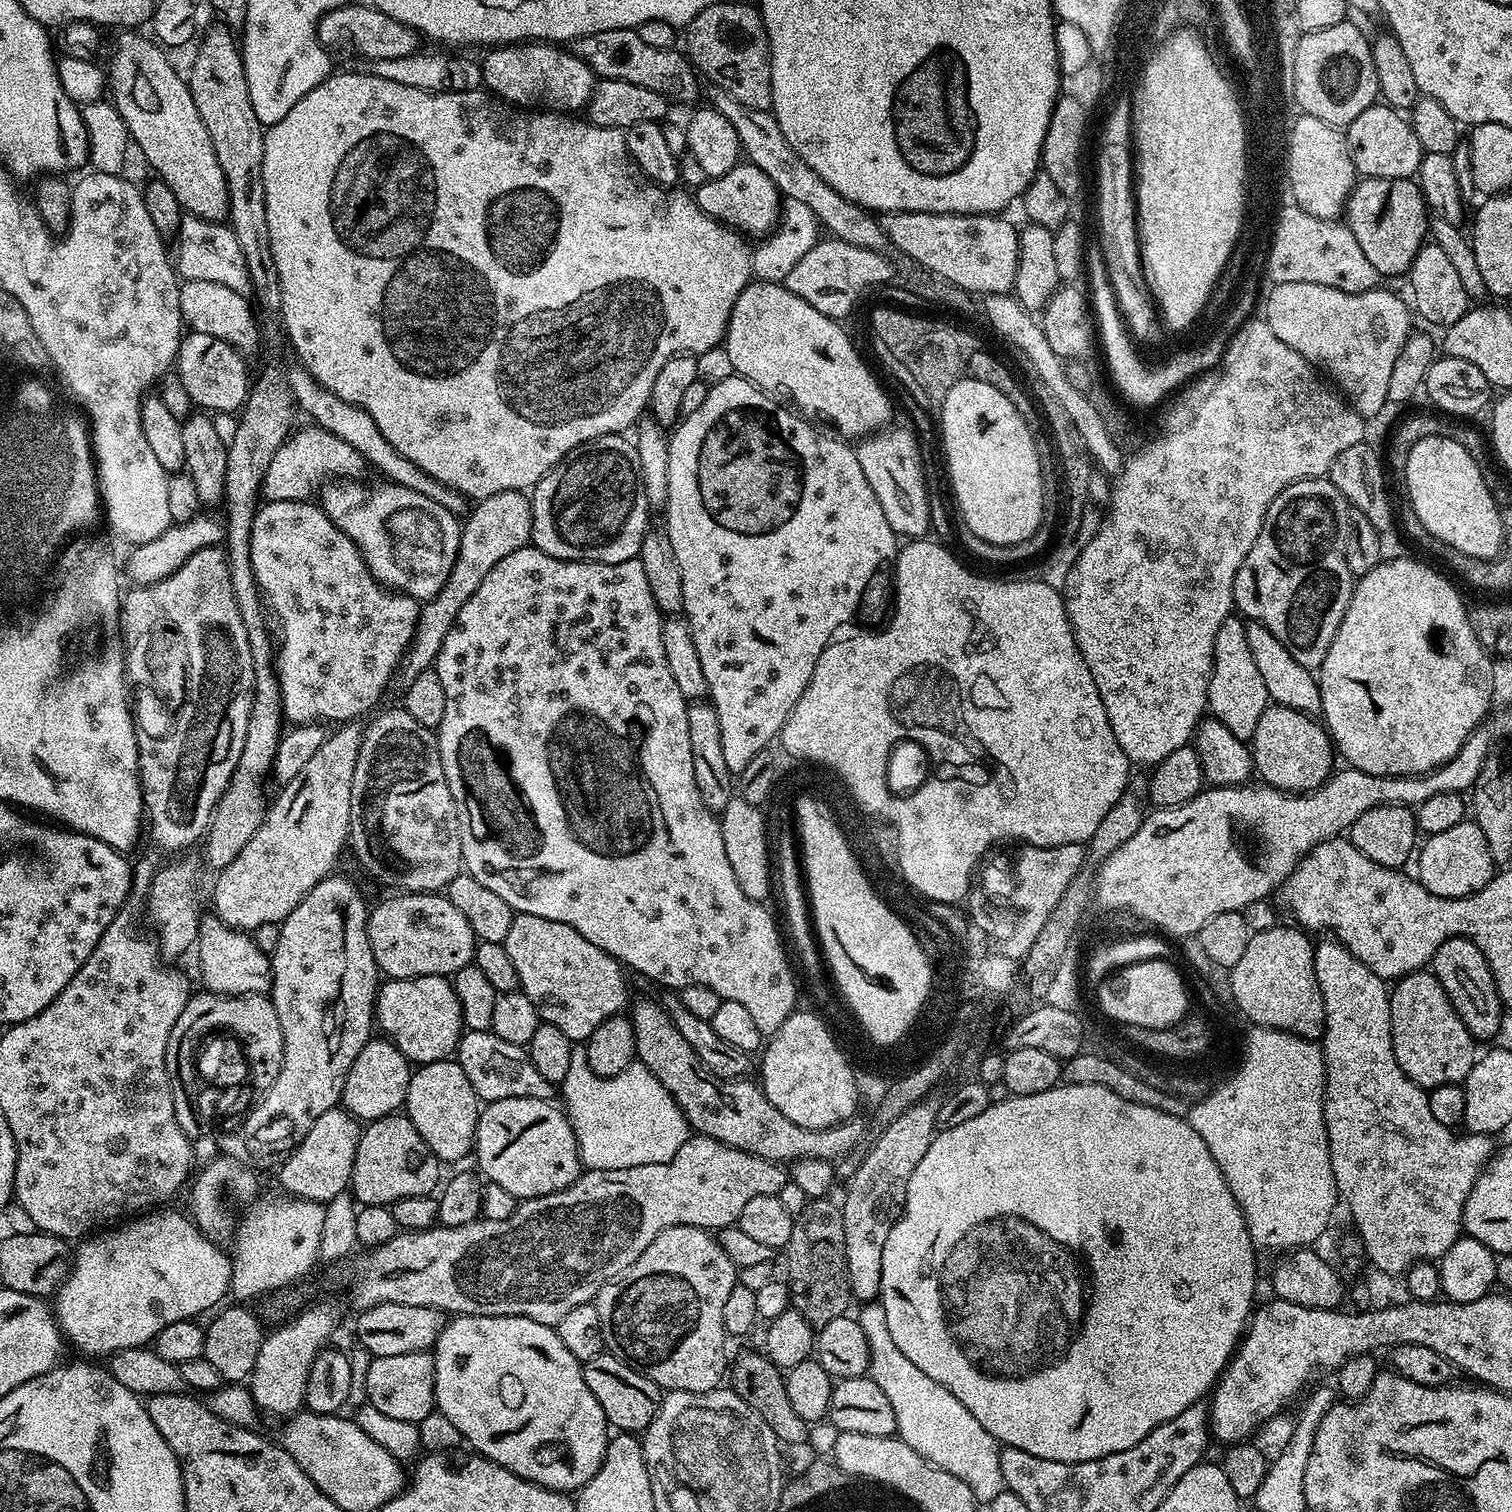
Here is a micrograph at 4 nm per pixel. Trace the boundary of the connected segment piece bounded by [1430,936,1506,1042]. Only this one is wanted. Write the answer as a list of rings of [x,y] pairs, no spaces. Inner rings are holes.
[[[1455,936],[1442,942],[1442,946],[1438,946],[1438,950],[1434,954],[1430,971],[1433,976],[1438,978],[1442,990],[1446,990],[1446,994],[1450,998],[1454,1010],[1462,1018],[1466,1030],[1470,1030],[1470,1034],[1475,1036],[1477,1041],[1484,1042],[1491,1036],[1499,1034],[1500,1023],[1504,1020],[1506,1009],[1500,1001],[1498,986],[1494,982],[1494,974],[1490,970],[1490,966],[1486,962],[1486,954],[1482,954],[1482,950],[1478,950],[1478,946],[1474,946],[1474,942],[1461,936]]]

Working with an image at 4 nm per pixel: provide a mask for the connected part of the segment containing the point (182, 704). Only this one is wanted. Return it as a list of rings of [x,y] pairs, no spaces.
[[[223,547],[198,550],[170,578],[131,590],[123,593],[118,628],[129,644],[126,680],[134,701],[146,832],[158,847],[180,852],[207,833],[213,808],[238,766],[255,686],[250,643],[231,588]]]

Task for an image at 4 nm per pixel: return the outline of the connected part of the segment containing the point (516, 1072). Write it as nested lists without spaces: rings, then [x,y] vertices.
[[[465,1031],[456,1043],[454,1059],[462,1066],[466,1078],[470,1078],[470,1086],[474,1086],[477,1097],[481,1101],[491,1102],[502,1098],[538,1098],[551,1101],[554,1086],[538,1070],[534,1070],[534,1062],[528,1056],[525,1045],[505,1042],[492,1031]]]

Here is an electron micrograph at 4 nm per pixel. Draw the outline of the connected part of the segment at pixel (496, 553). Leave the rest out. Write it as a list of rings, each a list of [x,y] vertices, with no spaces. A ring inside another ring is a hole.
[[[502,490],[498,494],[490,494],[473,508],[476,509],[473,512],[471,509],[467,513],[460,529],[460,549],[446,586],[438,592],[433,600],[427,601],[421,607],[420,621],[416,623],[416,633],[411,646],[404,653],[402,661],[402,676],[404,672],[405,681],[412,681],[415,676],[429,671],[435,665],[436,656],[442,650],[442,642],[446,642],[446,634],[450,634],[450,630],[454,626],[458,610],[462,610],[462,606],[466,606],[470,594],[474,594],[474,590],[478,590],[478,586],[482,586],[482,578],[486,578],[486,574],[490,574],[490,570],[494,570],[494,566],[498,566],[498,562],[502,562],[502,558],[506,558],[506,554],[514,554],[514,550],[529,547],[532,539],[532,501],[523,491]]]

